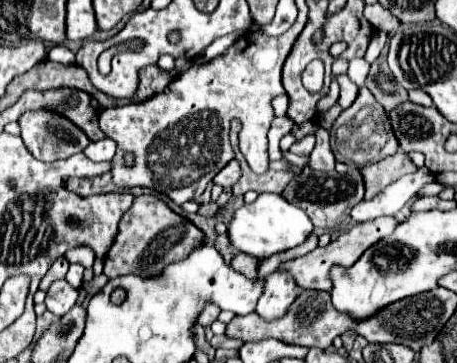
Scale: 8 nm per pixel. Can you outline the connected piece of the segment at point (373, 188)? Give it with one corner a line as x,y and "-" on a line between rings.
397,151
393,157
387,157
387,159
381,159
379,163
363,167
361,175
365,183
365,199
375,197
381,189
391,185
399,177
415,173
415,171
417,167
409,161
409,157
403,151

